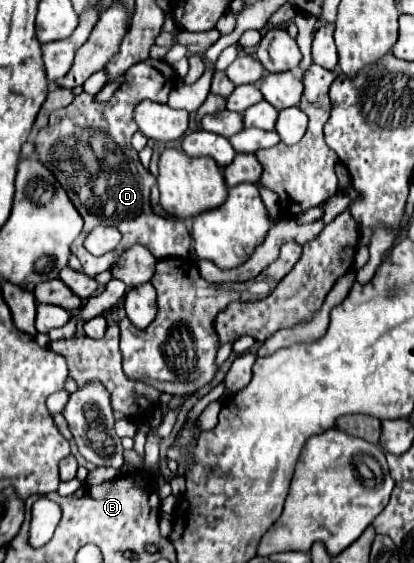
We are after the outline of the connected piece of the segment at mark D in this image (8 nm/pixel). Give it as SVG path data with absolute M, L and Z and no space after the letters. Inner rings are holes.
M146 59L134 63L126 71L124 83L116 89L110 101L96 103L92 95L78 95L66 109L52 113L50 125L38 131L34 141L38 159L52 167L56 181L68 191L72 203L84 219L84 229L80 237L72 243L72 253L80 259L86 275L96 277L98 273L110 269L120 251L128 249L134 243L144 245L156 259L166 257L188 257L190 255L190 233L186 225L178 219L166 219L156 215L150 207L150 189L156 183L156 177L142 167L138 153L132 149L130 139L138 131L134 121L134 109L140 101L152 99L156 103L166 103L168 93L176 85L176 77L170 65L160 65L162 61ZM62 119L74 119L72 129L62 125ZM76 161L76 163L72 163ZM106 163L106 187L94 187L100 171ZM96 225L112 225L122 233L118 251L102 257L90 255L82 241Z

